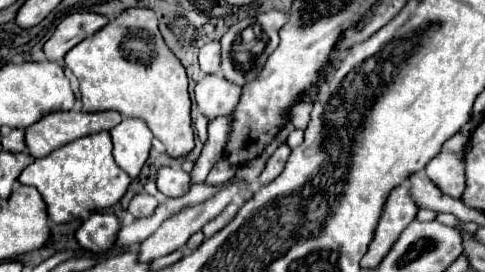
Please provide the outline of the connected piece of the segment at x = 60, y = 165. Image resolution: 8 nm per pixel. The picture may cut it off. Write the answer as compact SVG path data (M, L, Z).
M108 131L76 139L74 143L68 143L42 159L36 159L22 171L18 181L38 189L54 223L70 223L84 211L108 209L120 201L130 185L130 177L114 163L112 139Z

